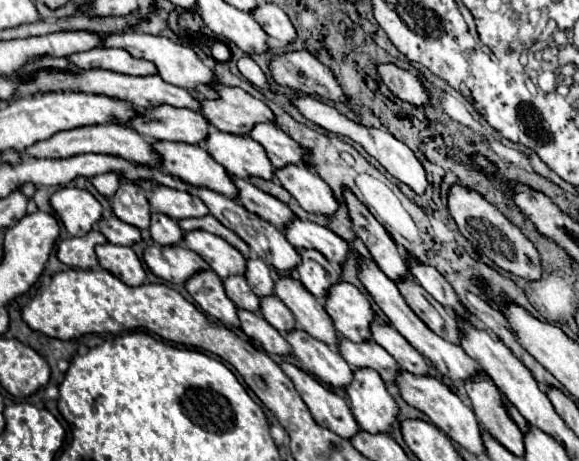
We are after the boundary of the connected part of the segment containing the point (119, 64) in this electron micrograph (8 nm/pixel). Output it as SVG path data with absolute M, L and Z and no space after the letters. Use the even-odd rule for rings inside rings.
M92 48L88 52L76 52L68 56L68 60L80 70L102 68L102 70L112 70L120 74L132 74L132 76L156 74L156 66L152 62L134 58L120 48Z

